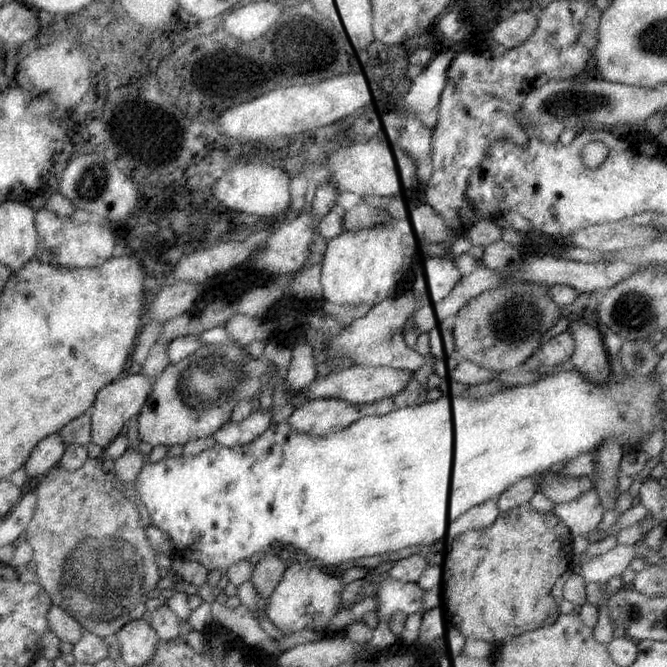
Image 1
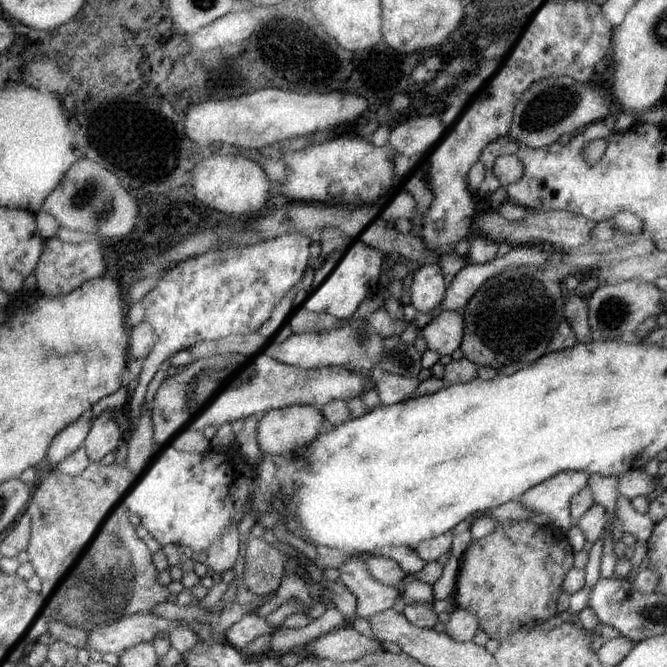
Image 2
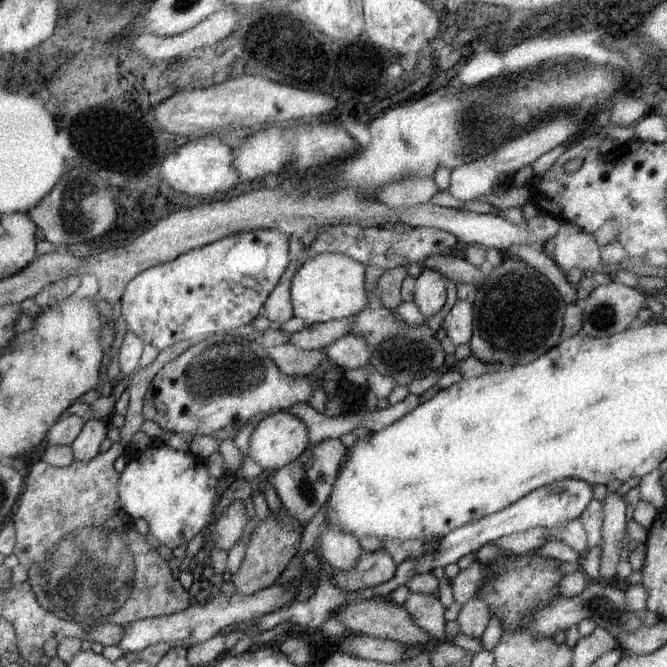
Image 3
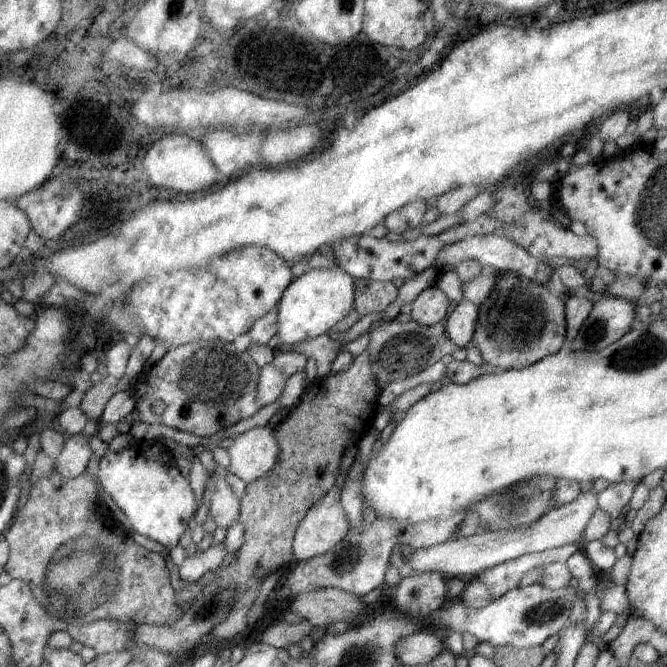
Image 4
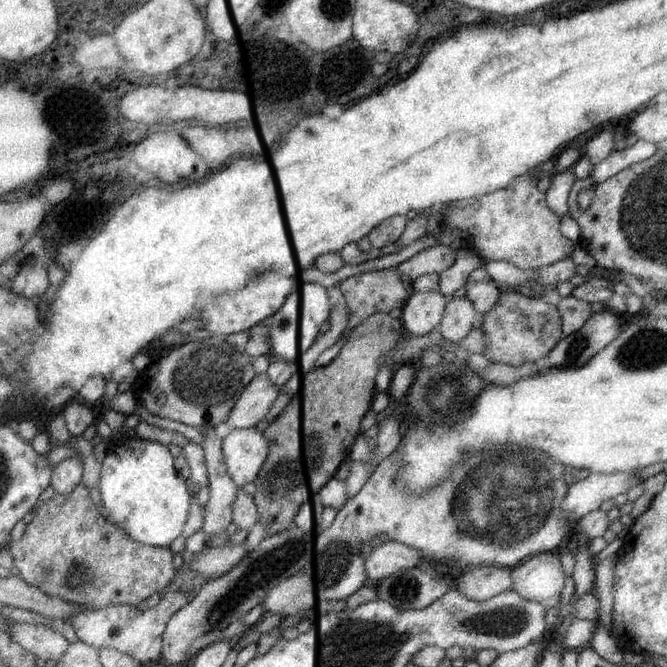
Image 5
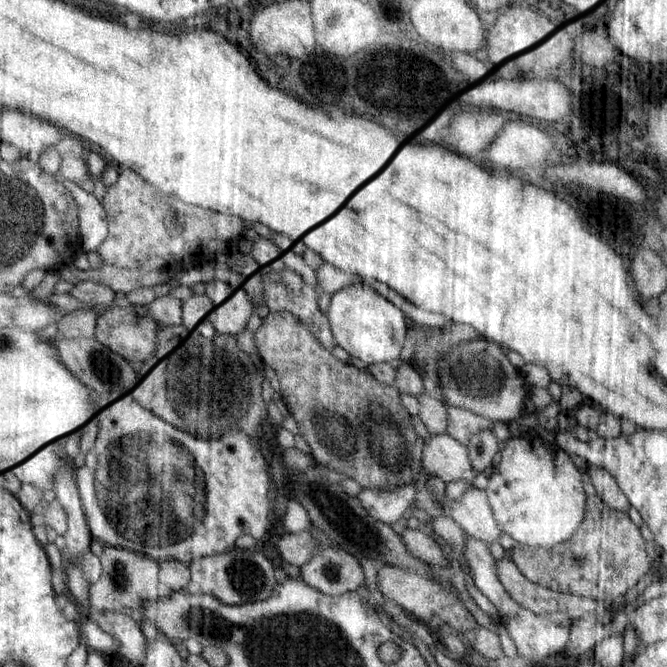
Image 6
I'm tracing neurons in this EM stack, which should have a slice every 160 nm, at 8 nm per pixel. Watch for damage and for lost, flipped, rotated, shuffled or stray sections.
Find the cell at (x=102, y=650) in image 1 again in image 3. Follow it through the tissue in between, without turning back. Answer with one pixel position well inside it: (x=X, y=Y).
(x=199, y=622)

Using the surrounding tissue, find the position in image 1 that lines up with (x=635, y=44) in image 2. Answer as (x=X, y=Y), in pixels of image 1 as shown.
(x=633, y=48)

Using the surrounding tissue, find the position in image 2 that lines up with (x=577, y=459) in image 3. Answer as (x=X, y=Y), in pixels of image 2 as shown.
(x=571, y=460)

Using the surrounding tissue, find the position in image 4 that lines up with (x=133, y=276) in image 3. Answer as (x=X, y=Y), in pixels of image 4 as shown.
(x=129, y=274)

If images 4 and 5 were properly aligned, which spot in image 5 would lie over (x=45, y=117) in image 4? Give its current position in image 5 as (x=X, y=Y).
(x=50, y=116)

